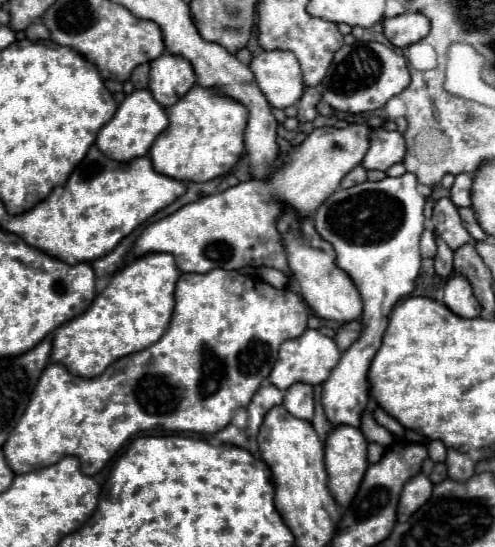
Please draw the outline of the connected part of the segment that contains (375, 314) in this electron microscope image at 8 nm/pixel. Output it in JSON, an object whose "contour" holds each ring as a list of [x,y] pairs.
{"contour":[[[406,173],[402,177],[386,177],[382,181],[366,181],[360,185],[354,185],[350,189],[338,189],[332,193],[314,213],[314,227],[318,235],[328,241],[336,251],[336,265],[350,275],[354,285],[358,287],[364,303],[362,323],[364,331],[360,339],[342,353],[342,359],[334,367],[328,381],[322,385],[322,407],[326,411],[326,417],[332,421],[332,425],[360,425],[360,415],[366,409],[368,403],[368,369],[370,363],[380,349],[382,335],[388,325],[388,315],[394,309],[394,305],[410,295],[414,291],[414,281],[420,273],[420,235],[424,231],[424,195],[418,193],[418,181],[412,173]]]}

